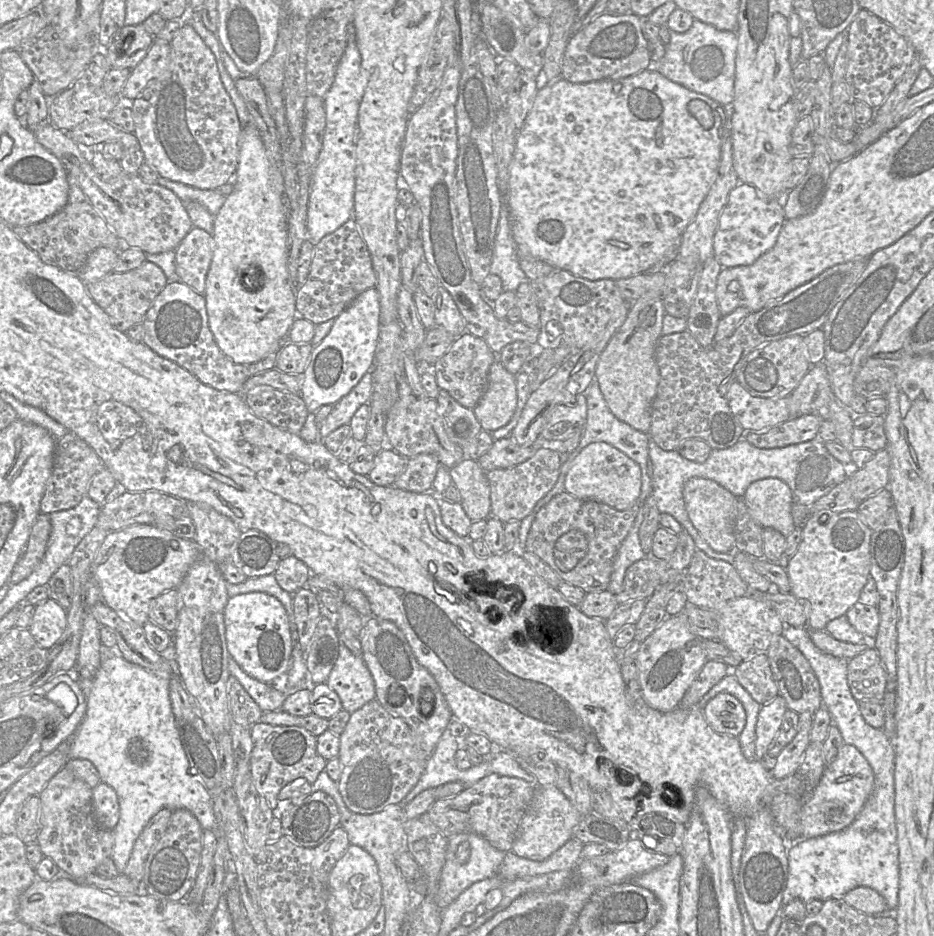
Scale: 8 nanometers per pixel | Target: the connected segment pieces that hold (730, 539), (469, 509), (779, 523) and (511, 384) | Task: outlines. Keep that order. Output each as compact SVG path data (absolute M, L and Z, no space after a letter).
M691 477L686 480L683 488L683 497L692 525L709 546L719 553L736 552L734 527L736 523L737 498L717 482L701 477Z
M465 458L449 470L452 483L461 495L461 505L474 522L491 516L490 486L486 472L476 460Z
M757 480L748 486L742 498L750 515L763 528L774 528L785 537L796 528L791 515L795 497L783 480Z
M497 359L489 369L487 389L473 412L482 430L491 433L511 420L516 406L515 375L509 373Z

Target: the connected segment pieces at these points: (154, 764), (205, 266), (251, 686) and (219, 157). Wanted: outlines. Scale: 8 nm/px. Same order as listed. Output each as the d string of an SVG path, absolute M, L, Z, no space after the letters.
M101 645L101 664L93 680L85 685L87 709L85 717L70 740L69 759L88 759L99 772L101 782L111 786L119 800L120 817L112 830L114 846L111 859L119 874L130 859L134 844L151 818L161 809L189 810L203 830L216 831L213 800L198 776L190 773L190 763L182 746L169 697L169 680L125 660L116 647Z
M192 227L175 249L175 271L179 280L204 295L206 276L212 261L212 235Z
M231 656L229 672L231 676L239 681L263 712L281 710L288 692L282 692L274 688L272 684L266 684L250 676Z
M185 23L170 45L171 59L168 68L129 103L135 124L133 134L143 152L144 162L161 177L199 189L216 189L235 174L243 126L223 86L215 56L195 29Z

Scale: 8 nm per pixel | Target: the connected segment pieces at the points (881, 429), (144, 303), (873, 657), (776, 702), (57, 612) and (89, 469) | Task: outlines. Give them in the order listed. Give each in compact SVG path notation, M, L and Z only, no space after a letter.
M865 413L855 415L853 421L852 446L873 452L886 449L888 439L885 433L885 417Z
M144 261L133 270L123 273L111 272L85 286L92 300L108 315L111 324L120 332L126 333L132 325L143 322L154 300L168 283L160 267Z
M874 647L848 659L847 681L853 697L857 701L882 702L887 683L887 675L880 656Z
M777 695L769 703L762 705L756 724L756 759L765 760L767 751L774 741L788 710L786 701Z
M48 597L35 606L29 630L37 643L50 649L63 636L67 627L67 611L59 603Z
M68 432L56 440L52 473L40 502L40 512L50 514L77 506L87 494L93 477L103 468L95 451L76 434Z

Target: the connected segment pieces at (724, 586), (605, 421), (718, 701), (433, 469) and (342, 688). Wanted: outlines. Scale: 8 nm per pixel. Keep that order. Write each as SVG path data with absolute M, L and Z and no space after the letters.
M698 549L695 550L688 568L682 575L681 591L686 596L688 605L700 608L719 610L728 601L745 596L748 590L749 586L741 579L733 565L713 559Z
M593 379L584 395L586 396L587 400L587 419L584 426L584 434L578 447L571 452L570 455L568 455L568 459L574 460L582 449L594 442L608 443L619 451L623 452L633 461L635 461L641 469L641 492L638 498L638 504L640 504L641 507L645 503L646 499L652 494L653 466L649 457L649 433L634 429L625 422L620 421L611 412L596 379Z
M729 693L714 696L702 713L712 729L719 734L739 737L746 725L746 712L742 703Z
M419 454L407 460L407 466L393 486L411 492L432 492L433 481L440 467L434 454Z
M340 644L338 658L326 684L337 693L341 700L342 708L350 714L376 698L375 683L363 659L355 656L343 644Z

